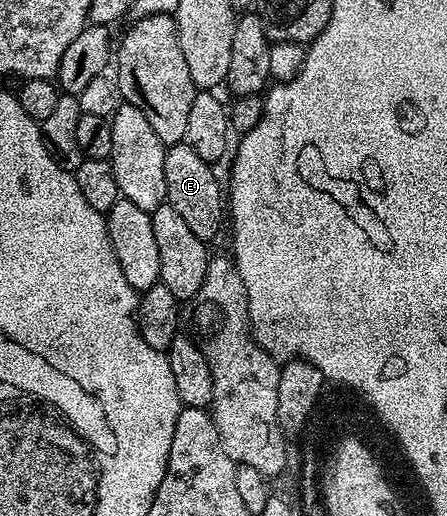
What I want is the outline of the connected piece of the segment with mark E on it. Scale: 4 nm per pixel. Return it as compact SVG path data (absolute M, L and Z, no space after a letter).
M188 143L171 144L166 149L164 158L164 186L166 203L184 217L184 222L191 228L196 238L213 242L224 232L224 184L218 181L215 169Z

